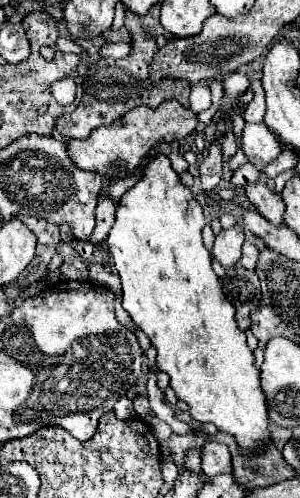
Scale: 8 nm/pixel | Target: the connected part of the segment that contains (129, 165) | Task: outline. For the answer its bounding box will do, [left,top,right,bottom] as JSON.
[65,101,197,179]

